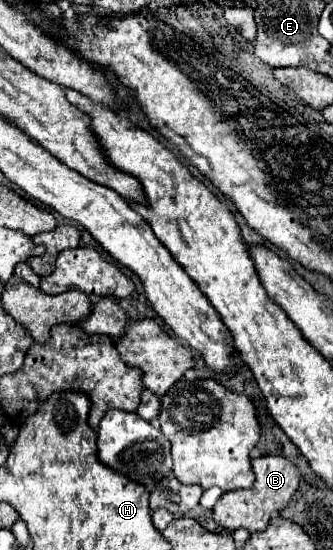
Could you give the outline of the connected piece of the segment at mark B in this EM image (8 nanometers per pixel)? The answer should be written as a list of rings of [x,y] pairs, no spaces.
[[[265,455],[253,459],[253,471],[255,471],[255,483],[249,489],[237,489],[237,491],[227,491],[219,497],[219,501],[213,507],[213,521],[221,525],[223,529],[247,529],[249,533],[263,531],[277,511],[285,509],[287,503],[291,501],[293,493],[297,491],[299,485],[299,471],[295,463],[291,463],[285,457],[279,455]]]

